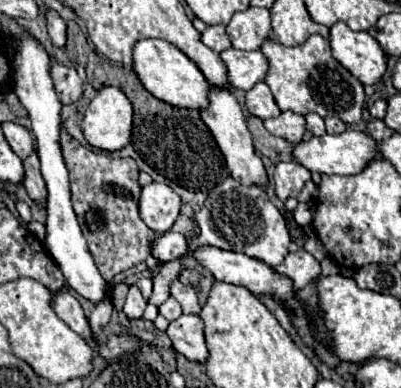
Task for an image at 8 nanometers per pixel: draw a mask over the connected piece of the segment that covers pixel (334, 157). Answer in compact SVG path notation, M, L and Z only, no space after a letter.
M345 130L339 136L319 136L311 138L309 142L299 142L295 144L295 160L303 164L311 172L321 172L321 174L359 174L369 162L373 162L379 154L375 150L377 142L367 134L359 130Z

